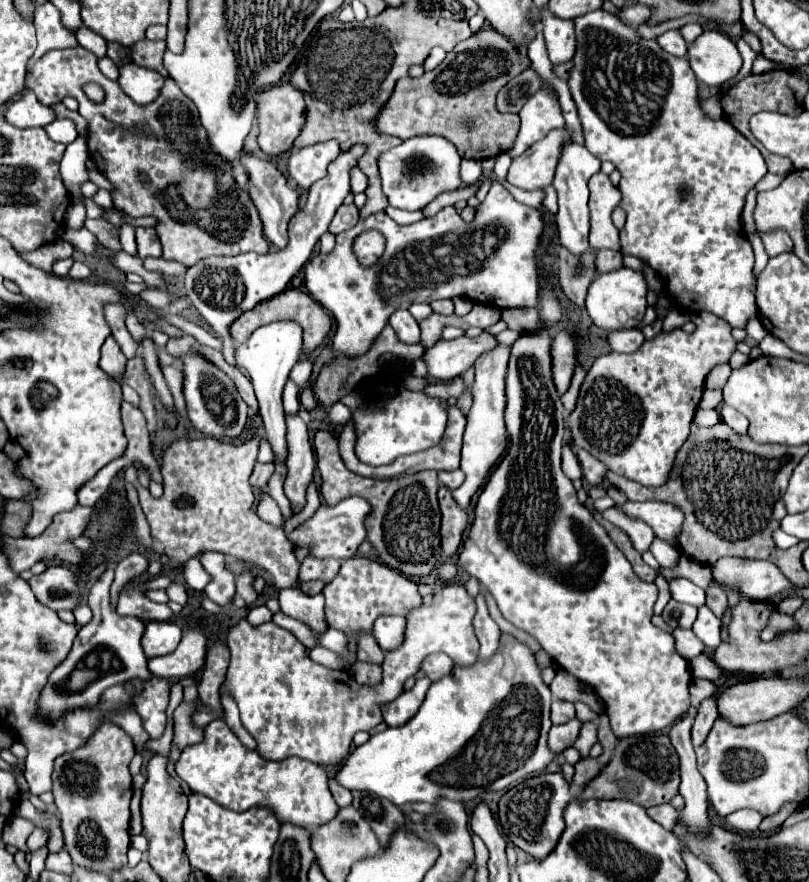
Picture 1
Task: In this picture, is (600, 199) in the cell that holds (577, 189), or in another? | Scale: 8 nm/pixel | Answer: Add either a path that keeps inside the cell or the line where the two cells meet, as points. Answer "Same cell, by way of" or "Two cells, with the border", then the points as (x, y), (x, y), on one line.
Two cells, with the border (591, 249), (588, 242), (590, 223), (588, 206), (590, 191), (588, 182), (592, 176), (600, 172)

